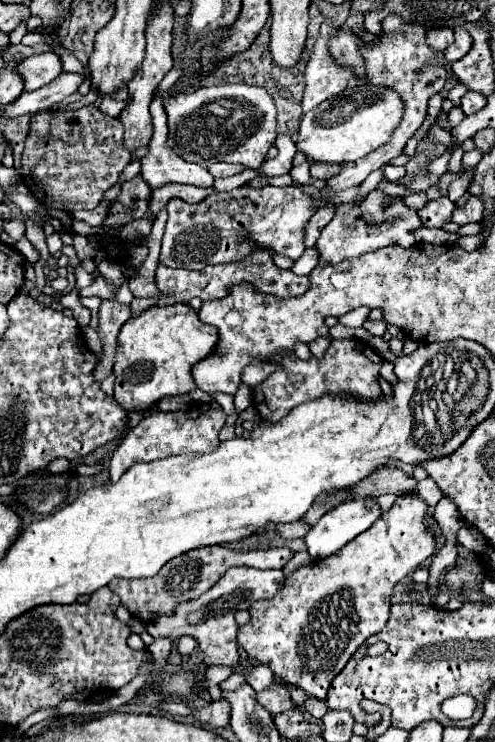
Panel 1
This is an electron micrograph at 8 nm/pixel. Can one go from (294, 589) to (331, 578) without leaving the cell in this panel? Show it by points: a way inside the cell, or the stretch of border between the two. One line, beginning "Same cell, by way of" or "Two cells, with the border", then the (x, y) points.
Same cell, by way of (291, 599)

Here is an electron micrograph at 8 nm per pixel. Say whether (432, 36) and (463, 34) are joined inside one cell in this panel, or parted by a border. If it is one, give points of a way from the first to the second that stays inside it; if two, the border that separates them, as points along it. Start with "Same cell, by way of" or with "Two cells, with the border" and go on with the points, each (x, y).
Two cells, with the border (443, 54), (445, 52), (445, 49), (447, 49), (447, 47), (451, 45), (451, 43), (453, 43), (454, 41), (454, 30)

